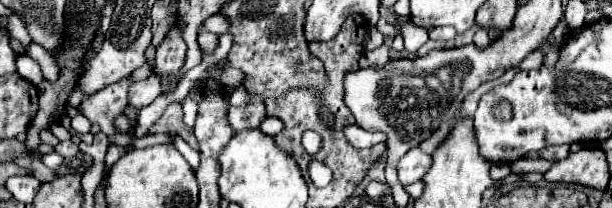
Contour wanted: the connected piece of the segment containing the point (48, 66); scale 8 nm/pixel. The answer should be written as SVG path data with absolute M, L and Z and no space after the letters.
M31 42L27 53L40 65L45 80L53 83L58 79L59 67L56 65L55 59L50 52Z

